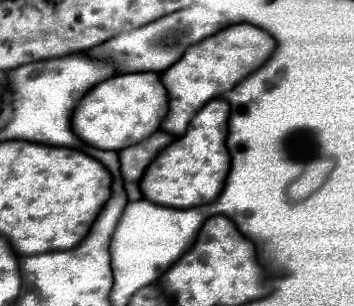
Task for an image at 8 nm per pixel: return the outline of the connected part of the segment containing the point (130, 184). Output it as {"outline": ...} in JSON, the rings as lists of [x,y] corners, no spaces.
{"outline":[[[158,130],[156,134],[148,136],[144,142],[138,142],[136,146],[128,146],[118,152],[120,172],[124,178],[124,190],[128,194],[128,200],[142,198],[138,184],[140,184],[140,178],[142,178],[148,162],[152,162],[152,158],[156,158],[156,154],[160,150],[164,150],[164,146],[168,146],[168,142],[172,142],[172,140],[174,140],[174,136]]]}

